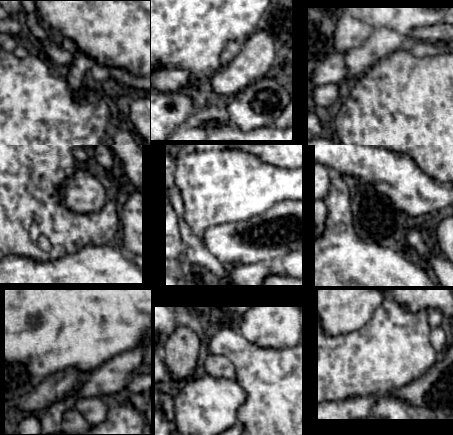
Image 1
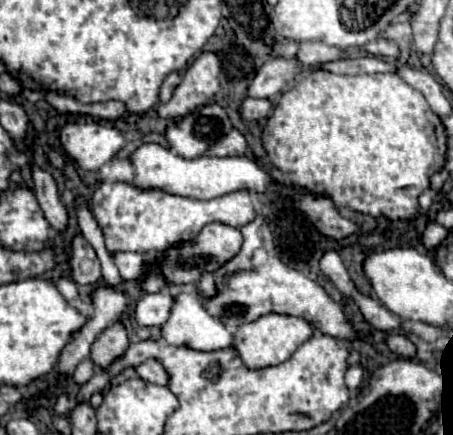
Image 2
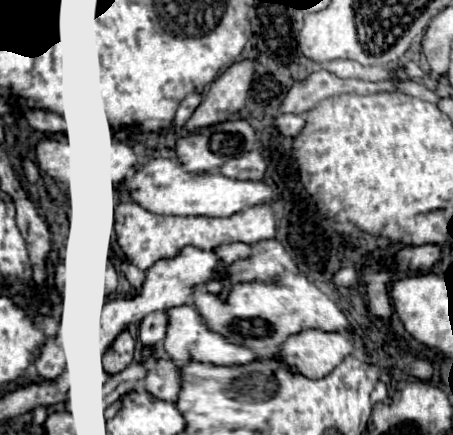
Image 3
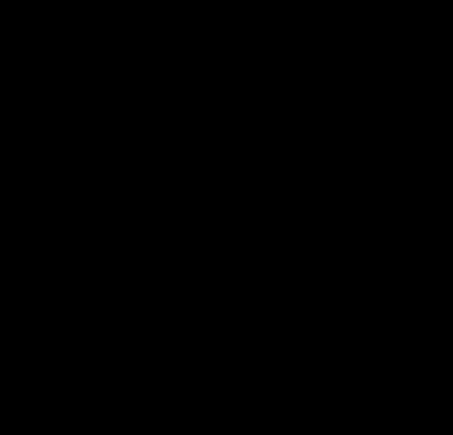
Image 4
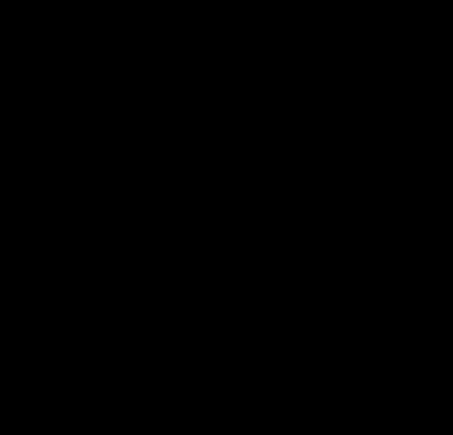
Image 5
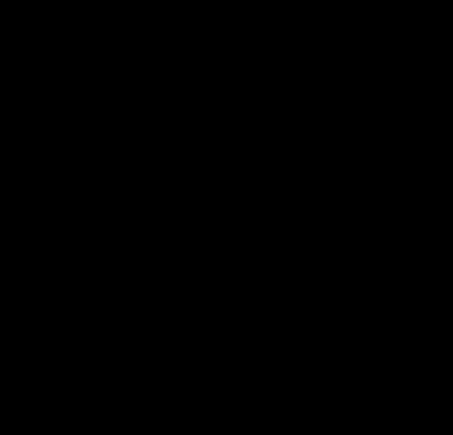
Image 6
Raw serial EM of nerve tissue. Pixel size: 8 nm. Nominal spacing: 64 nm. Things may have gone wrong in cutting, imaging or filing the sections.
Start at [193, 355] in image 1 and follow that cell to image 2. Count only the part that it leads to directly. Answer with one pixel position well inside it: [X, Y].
[112, 345]

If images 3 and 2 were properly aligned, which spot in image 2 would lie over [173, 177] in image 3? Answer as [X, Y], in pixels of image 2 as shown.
[160, 159]

